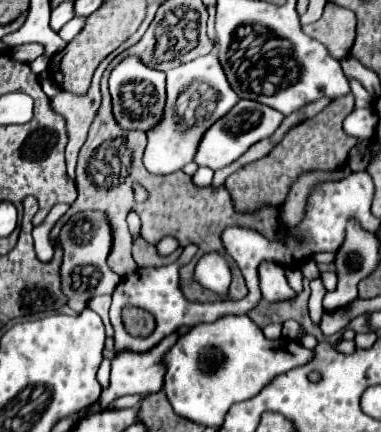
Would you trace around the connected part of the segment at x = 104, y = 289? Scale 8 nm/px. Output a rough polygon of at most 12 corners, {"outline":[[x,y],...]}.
{"outline":[[106,212],[74,214],[60,232],[62,286],[82,312],[112,294]]}

